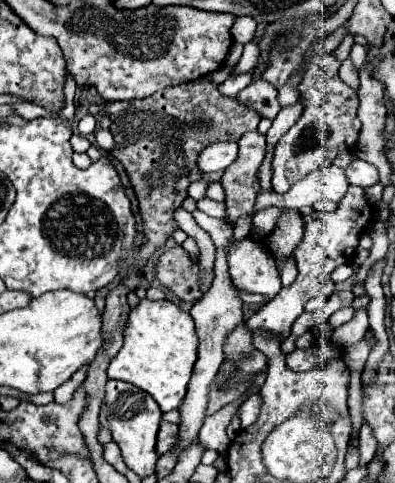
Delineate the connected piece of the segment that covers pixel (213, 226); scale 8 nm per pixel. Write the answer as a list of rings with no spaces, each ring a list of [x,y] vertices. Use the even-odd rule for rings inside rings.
[[[195,211],[193,217],[211,235],[217,249],[231,245],[231,241],[233,241],[233,225],[231,223],[225,223],[221,219],[213,219],[213,217],[205,215],[203,211]]]

